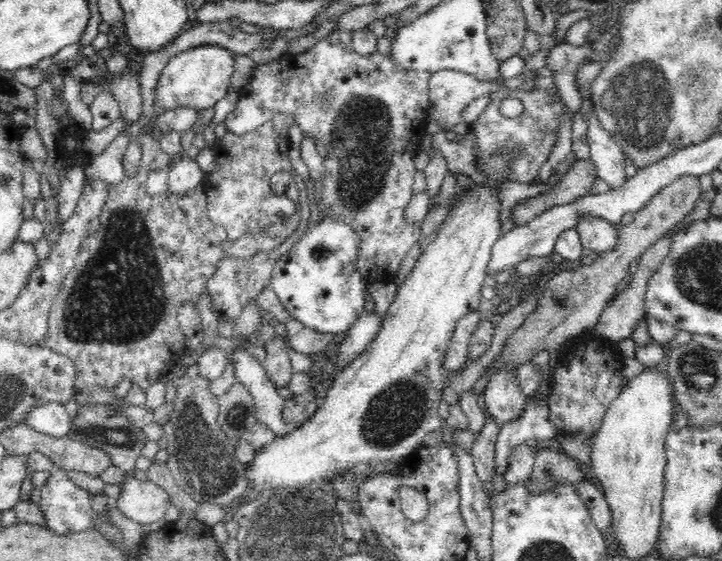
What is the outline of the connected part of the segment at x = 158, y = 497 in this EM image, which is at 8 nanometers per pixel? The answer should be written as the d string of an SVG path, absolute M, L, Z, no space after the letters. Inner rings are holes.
M129 477L122 481L121 485L122 494L115 501L118 510L126 518L141 525L163 521L166 510L172 505L170 494L161 485L154 484L150 479L139 480Z

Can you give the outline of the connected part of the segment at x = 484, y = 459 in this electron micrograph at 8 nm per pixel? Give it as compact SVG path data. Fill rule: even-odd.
M485 413L487 415L485 425L480 429L481 433L477 434L470 451L476 467L475 471L484 483L484 489L489 494L489 498L492 498L496 494L496 490L492 489L491 482L497 467L495 463L495 446L500 425L494 421L492 415Z

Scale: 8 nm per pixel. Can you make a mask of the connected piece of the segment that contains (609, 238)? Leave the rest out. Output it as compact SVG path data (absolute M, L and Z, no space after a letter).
M592 216L582 217L574 230L580 235L582 248L592 249L598 255L614 252L618 244L619 231L608 220Z

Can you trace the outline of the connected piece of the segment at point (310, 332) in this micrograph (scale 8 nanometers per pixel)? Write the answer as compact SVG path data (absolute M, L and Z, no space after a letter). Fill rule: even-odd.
M290 316L286 319L286 342L292 350L304 355L324 354L330 342L339 342L336 335L328 335L304 326L300 321Z

